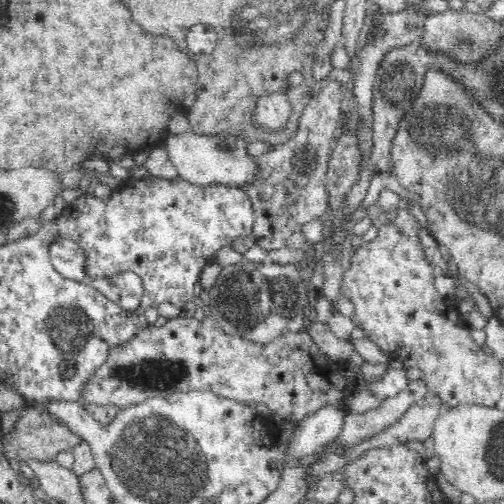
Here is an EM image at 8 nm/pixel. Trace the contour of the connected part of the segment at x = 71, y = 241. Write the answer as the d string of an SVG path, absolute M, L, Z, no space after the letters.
M70 236L55 239L49 248L51 263L64 277L78 282L98 282L84 274L84 245Z

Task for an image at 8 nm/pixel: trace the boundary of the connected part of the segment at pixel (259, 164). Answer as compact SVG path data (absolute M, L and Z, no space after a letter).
M327 79L318 87L318 94L312 98L306 106L300 118L297 133L283 145L278 145L260 156L255 156L256 174L252 180L244 182L242 186L237 185L248 195L252 201L254 209L254 224L250 234L254 236L255 244L266 249L268 252L277 251L282 248L288 250L312 251L313 245L308 243L307 237L302 230L302 226L312 220L320 219L327 209L327 199L329 198L326 188L327 164L331 158L333 147L333 135L339 131L344 110L341 107L343 102L343 83L335 79Z

